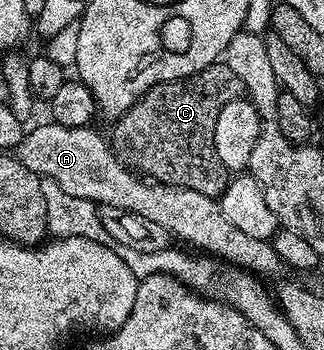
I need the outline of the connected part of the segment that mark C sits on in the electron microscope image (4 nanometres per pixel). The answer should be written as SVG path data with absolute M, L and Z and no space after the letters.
M218 62L199 70L199 74L191 74L182 80L172 80L166 84L156 84L151 90L143 93L128 110L116 117L111 135L114 152L140 175L152 178L162 184L177 184L180 188L199 190L199 194L220 197L229 183L230 173L219 162L219 154L213 145L215 138L215 121L219 119L219 110L227 106L227 102L242 99L245 87L239 82L239 74L231 70L223 62Z

